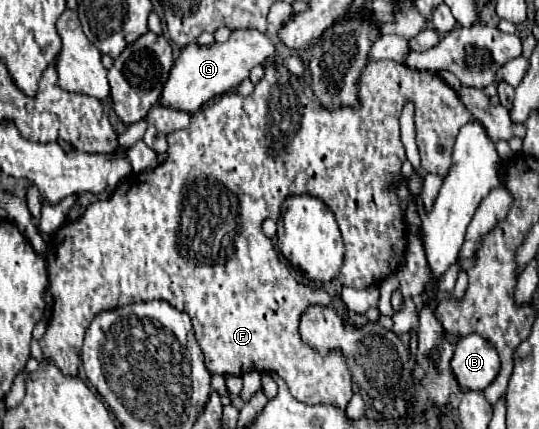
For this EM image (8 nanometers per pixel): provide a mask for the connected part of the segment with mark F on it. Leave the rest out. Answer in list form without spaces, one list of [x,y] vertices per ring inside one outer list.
[[[370,61],[362,73],[362,87],[360,87],[360,107],[358,109],[350,109],[350,107],[342,107],[336,111],[328,111],[322,109],[318,105],[318,101],[314,99],[310,85],[302,79],[292,75],[286,67],[282,65],[268,65],[266,67],[266,75],[264,79],[256,85],[254,93],[248,97],[242,97],[238,93],[226,93],[222,97],[218,97],[216,101],[212,101],[212,105],[204,105],[200,107],[194,115],[192,121],[186,129],[178,129],[174,133],[168,135],[168,159],[158,165],[152,171],[144,171],[144,173],[132,173],[128,179],[124,179],[118,189],[114,191],[114,195],[106,201],[98,201],[88,205],[88,209],[84,211],[84,215],[78,221],[68,221],[62,225],[60,231],[56,231],[50,237],[50,247],[46,249],[46,265],[48,265],[48,281],[50,281],[50,293],[54,297],[54,309],[52,309],[52,319],[46,327],[46,333],[40,341],[40,347],[44,351],[46,359],[52,359],[60,371],[68,377],[76,377],[78,375],[78,365],[80,365],[80,349],[82,349],[82,339],[84,333],[90,325],[90,321],[106,311],[106,309],[116,309],[116,307],[124,307],[128,303],[140,303],[140,301],[156,301],[156,299],[164,299],[170,305],[174,305],[180,311],[186,311],[194,323],[194,335],[196,341],[204,353],[204,361],[206,367],[212,375],[242,375],[254,369],[256,371],[276,371],[288,391],[292,393],[294,399],[306,403],[306,405],[314,405],[314,403],[332,403],[338,407],[346,407],[354,395],[352,391],[352,377],[350,377],[350,369],[346,365],[346,359],[342,357],[342,353],[338,353],[336,349],[332,353],[318,353],[316,349],[312,349],[310,345],[306,345],[298,333],[298,321],[302,317],[302,313],[310,307],[310,305],[330,305],[332,307],[332,299],[328,293],[322,293],[322,287],[314,287],[314,285],[298,285],[296,279],[292,277],[290,269],[278,259],[278,253],[272,247],[272,241],[266,241],[266,237],[262,235],[262,221],[268,217],[280,217],[280,209],[282,203],[292,197],[292,195],[312,195],[322,199],[332,213],[336,215],[336,221],[340,225],[342,237],[344,237],[344,247],[346,247],[346,257],[344,257],[344,265],[342,265],[342,273],[340,273],[340,281],[344,285],[350,285],[354,289],[366,289],[372,285],[378,285],[384,277],[392,275],[398,271],[398,267],[404,263],[404,255],[406,255],[406,247],[408,247],[408,239],[406,239],[406,217],[404,211],[400,207],[400,199],[396,195],[400,181],[400,167],[404,163],[404,145],[400,141],[400,113],[404,109],[404,105],[410,101],[414,105],[414,125],[416,125],[416,143],[418,143],[418,151],[420,151],[420,159],[422,159],[422,167],[426,173],[434,173],[444,177],[450,169],[450,159],[452,159],[452,145],[456,139],[456,133],[462,125],[466,125],[466,121],[474,121],[474,115],[470,119],[470,111],[466,109],[466,105],[462,103],[460,95],[438,75],[438,73],[430,73],[430,71],[418,71],[418,69],[410,69],[402,63],[396,61]]]

